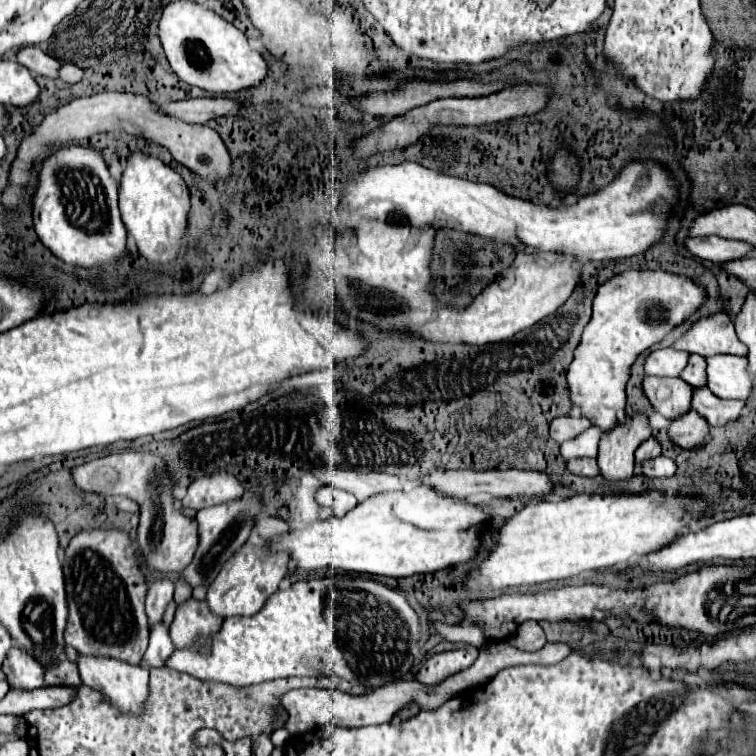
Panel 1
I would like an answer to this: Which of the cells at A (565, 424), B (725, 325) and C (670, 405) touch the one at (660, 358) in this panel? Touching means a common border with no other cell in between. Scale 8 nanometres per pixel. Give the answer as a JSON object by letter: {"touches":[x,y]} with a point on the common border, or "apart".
{"A":"apart","B":{"touches":[680,350]},"C":{"touches":[662,376]}}

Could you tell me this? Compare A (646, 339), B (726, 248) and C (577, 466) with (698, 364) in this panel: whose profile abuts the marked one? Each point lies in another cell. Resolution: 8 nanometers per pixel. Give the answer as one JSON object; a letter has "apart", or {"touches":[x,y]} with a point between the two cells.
{"A":"apart","B":"apart","C":"apart"}

